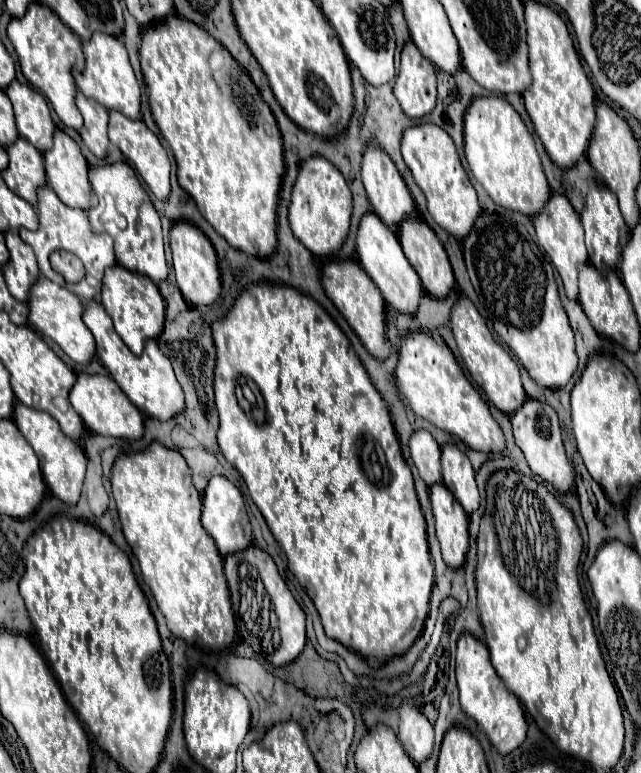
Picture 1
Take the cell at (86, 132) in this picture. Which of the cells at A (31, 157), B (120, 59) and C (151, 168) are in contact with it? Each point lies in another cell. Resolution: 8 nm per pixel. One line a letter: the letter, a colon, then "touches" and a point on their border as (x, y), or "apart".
A: apart
B: touches (92, 98)
C: touches (107, 128)

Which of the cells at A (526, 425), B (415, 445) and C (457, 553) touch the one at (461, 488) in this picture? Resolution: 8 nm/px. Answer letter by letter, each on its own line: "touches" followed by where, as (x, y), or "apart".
A: apart
B: touches (440, 463)
C: touches (454, 497)

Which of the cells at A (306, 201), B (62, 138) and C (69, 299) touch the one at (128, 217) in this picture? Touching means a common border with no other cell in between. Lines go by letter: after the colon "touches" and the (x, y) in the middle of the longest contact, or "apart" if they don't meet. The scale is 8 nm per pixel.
A: apart
B: touches (90, 189)
C: apart

